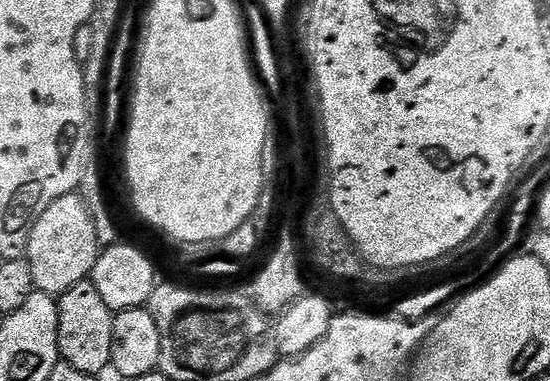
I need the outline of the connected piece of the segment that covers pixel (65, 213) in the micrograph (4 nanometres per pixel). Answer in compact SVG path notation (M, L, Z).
M73 192L51 201L45 212L35 220L31 227L25 259L33 267L36 290L61 295L69 291L69 287L90 278L100 252L92 206L78 192Z

